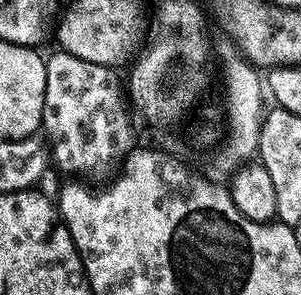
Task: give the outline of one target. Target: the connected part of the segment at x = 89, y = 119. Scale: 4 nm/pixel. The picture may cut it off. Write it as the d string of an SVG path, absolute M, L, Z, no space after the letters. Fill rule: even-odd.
M62 49L57 53L50 54L45 61L47 89L41 118L43 135L45 131L49 138L52 166L54 163L63 174L71 175L67 177L105 175L131 146L131 111L122 84L117 84L118 72L103 64L81 60Z

